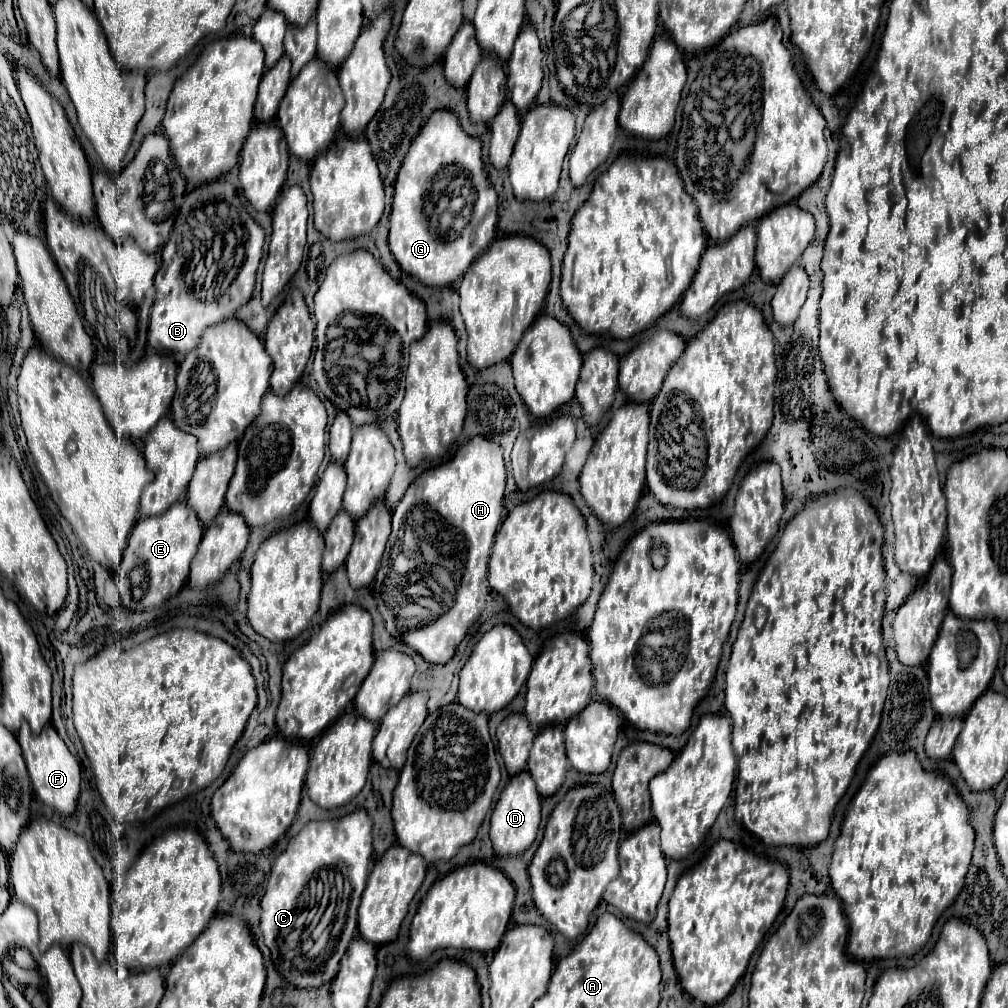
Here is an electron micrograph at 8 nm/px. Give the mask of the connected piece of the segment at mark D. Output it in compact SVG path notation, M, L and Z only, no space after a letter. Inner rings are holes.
M526 772L512 776L498 804L494 806L494 812L490 818L490 840L494 846L494 854L510 858L526 852L536 840L538 826L540 826L540 798L538 798L538 792L534 790L534 780Z

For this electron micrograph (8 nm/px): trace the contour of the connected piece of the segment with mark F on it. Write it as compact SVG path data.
M22 722L18 732L18 742L22 746L22 756L26 760L28 776L38 800L50 806L58 816L72 816L76 812L76 800L80 792L80 768L76 758L70 754L64 740L56 734L56 730L48 724L42 728L40 734L32 734L30 726Z

